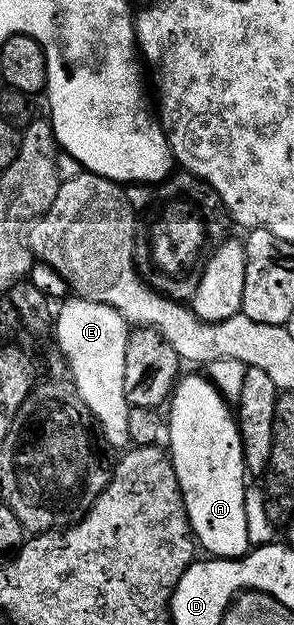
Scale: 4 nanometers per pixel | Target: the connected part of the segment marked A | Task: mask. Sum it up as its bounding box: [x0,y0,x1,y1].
[165,373,253,560]

